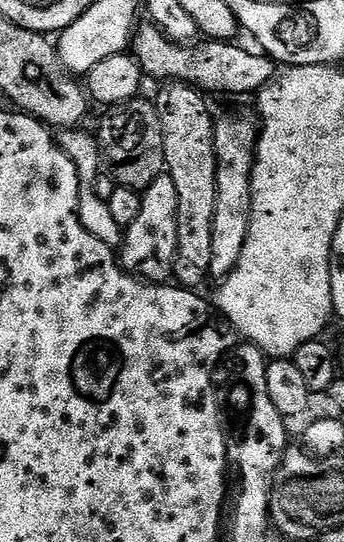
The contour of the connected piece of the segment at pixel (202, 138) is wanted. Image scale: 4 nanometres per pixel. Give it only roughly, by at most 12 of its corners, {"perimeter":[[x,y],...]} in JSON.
{"perimeter":[[185,81],[156,96],[176,183],[173,280],[197,290],[212,263],[215,114]]}

